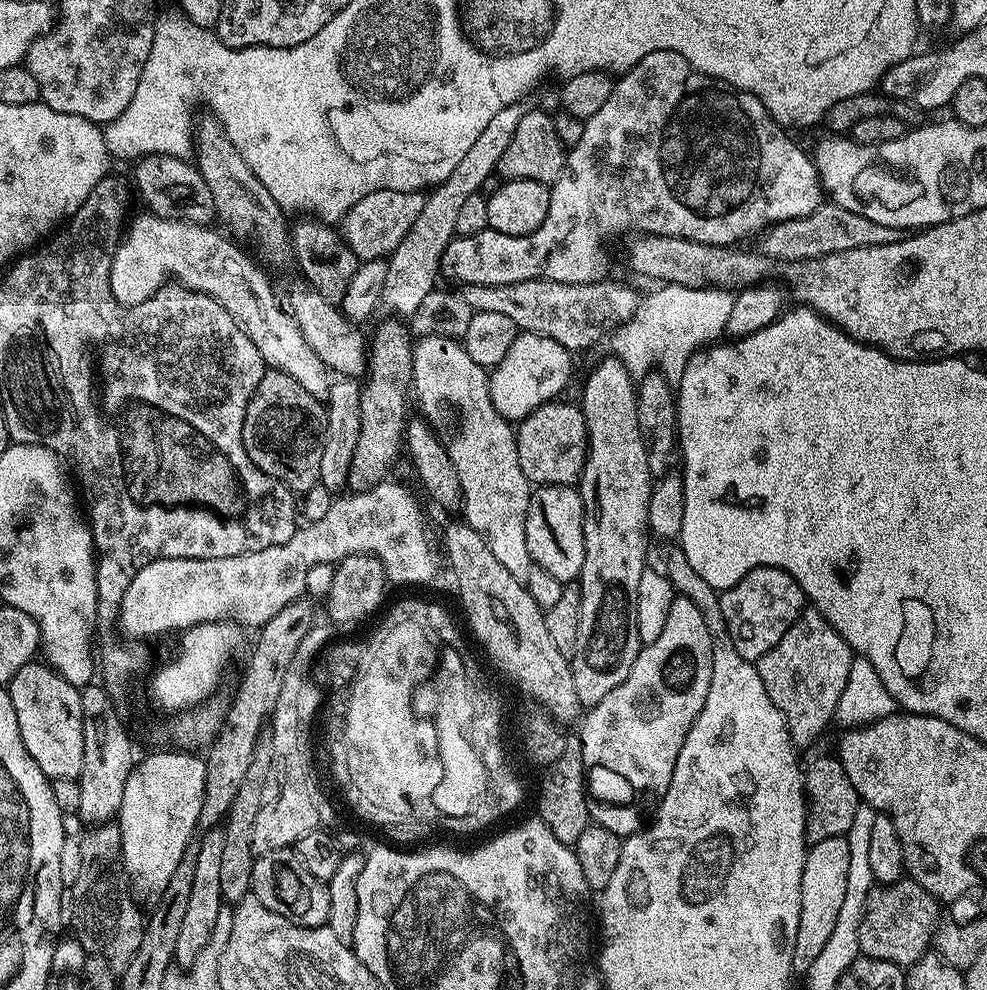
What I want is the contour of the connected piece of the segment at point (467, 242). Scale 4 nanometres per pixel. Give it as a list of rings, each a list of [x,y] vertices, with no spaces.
[[[654,50],[654,54],[646,54],[646,58],[639,60],[631,70],[623,73],[613,83],[610,98],[606,98],[605,104],[598,109],[598,114],[594,114],[589,120],[584,121],[582,138],[578,138],[578,142],[567,149],[564,172],[550,186],[550,210],[546,214],[546,222],[542,222],[542,226],[538,226],[538,230],[525,236],[502,234],[489,227],[478,234],[456,236],[446,246],[440,259],[443,275],[457,280],[460,286],[470,284],[502,286],[510,282],[526,282],[527,280],[553,280],[567,284],[599,284],[600,281],[609,279],[610,276],[608,256],[606,253],[600,252],[600,247],[611,236],[620,236],[623,232],[645,236],[673,236],[682,240],[693,240],[698,244],[739,245],[739,240],[744,240],[747,236],[752,235],[755,237],[771,228],[773,224],[806,218],[810,214],[814,214],[814,210],[822,203],[822,185],[820,175],[816,173],[813,157],[809,153],[807,156],[788,136],[791,135],[776,123],[774,117],[766,110],[766,106],[762,106],[762,102],[758,102],[756,96],[752,96],[748,92],[739,92],[737,88],[731,86],[717,86],[711,79],[699,75],[696,69],[691,68],[686,62],[686,58],[682,58],[682,54],[670,50]]]

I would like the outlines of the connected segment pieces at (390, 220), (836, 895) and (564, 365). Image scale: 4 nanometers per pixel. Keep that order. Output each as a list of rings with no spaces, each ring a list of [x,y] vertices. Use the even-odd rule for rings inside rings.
[[[385,188],[382,190],[374,190],[374,194],[366,194],[366,198],[354,202],[352,209],[339,221],[338,231],[344,243],[350,246],[352,253],[361,262],[383,257],[385,253],[390,254],[393,252],[398,244],[406,238],[408,231],[414,226],[414,222],[418,222],[418,214],[422,214],[425,197],[423,191],[399,192],[398,190],[386,190]]]
[[[845,836],[826,838],[809,847],[805,853],[802,876],[802,906],[799,908],[798,936],[795,938],[792,969],[806,974],[818,958],[819,951],[826,946],[827,939],[834,932],[842,910],[846,890],[847,869],[850,866],[850,846]]]
[[[520,332],[514,338],[514,346],[506,353],[506,358],[498,362],[496,368],[491,369],[488,378],[488,389],[490,390],[490,402],[494,402],[494,410],[502,414],[509,422],[525,420],[534,410],[538,410],[544,404],[555,401],[556,396],[572,378],[572,356],[569,349],[564,348],[554,338],[546,338],[542,334],[533,332]]]

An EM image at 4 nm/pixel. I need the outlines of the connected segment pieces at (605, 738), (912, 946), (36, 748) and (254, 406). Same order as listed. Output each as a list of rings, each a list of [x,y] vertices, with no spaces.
[[[677,595],[670,606],[670,614],[666,614],[666,627],[662,629],[662,634],[656,641],[641,647],[638,658],[634,658],[634,666],[630,666],[630,674],[618,686],[614,686],[614,690],[610,690],[610,694],[606,694],[606,698],[602,698],[602,702],[598,702],[593,708],[587,709],[583,713],[580,724],[580,745],[578,751],[584,767],[586,769],[586,787],[590,793],[591,799],[595,802],[589,803],[588,815],[593,825],[605,828],[614,833],[615,836],[627,838],[639,832],[645,827],[646,819],[644,815],[653,811],[654,805],[659,801],[661,796],[666,794],[666,790],[670,786],[670,782],[674,778],[674,766],[678,762],[678,754],[682,750],[682,746],[686,742],[686,734],[690,730],[690,726],[696,720],[696,716],[702,710],[702,706],[706,702],[706,694],[710,690],[710,678],[712,677],[712,654],[710,633],[706,630],[705,619],[702,616],[698,606],[694,604],[688,597]]]
[[[901,878],[897,884],[873,887],[864,904],[858,930],[861,953],[875,960],[910,966],[924,957],[934,940],[941,919],[936,897],[931,896],[917,880]]]
[[[42,662],[22,666],[22,670],[14,674],[6,687],[10,702],[14,702],[14,714],[18,718],[22,742],[30,758],[38,762],[42,774],[46,774],[51,781],[77,779],[84,761],[84,707],[80,689],[66,682]]]
[[[268,370],[248,403],[242,438],[246,452],[258,470],[270,474],[291,488],[293,493],[303,494],[320,483],[322,446],[327,425],[328,414],[321,400],[314,398],[310,390],[290,378],[290,374]]]

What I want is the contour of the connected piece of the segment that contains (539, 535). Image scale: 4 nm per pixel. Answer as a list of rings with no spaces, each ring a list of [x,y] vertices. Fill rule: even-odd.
[[[545,484],[529,495],[526,550],[532,563],[542,566],[542,570],[547,570],[549,574],[554,574],[554,578],[572,582],[579,577],[584,561],[584,503],[575,487]]]

